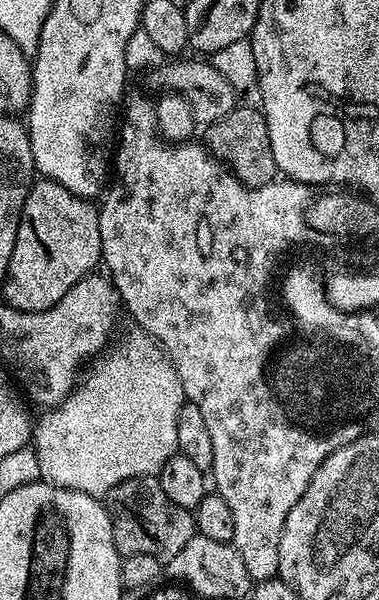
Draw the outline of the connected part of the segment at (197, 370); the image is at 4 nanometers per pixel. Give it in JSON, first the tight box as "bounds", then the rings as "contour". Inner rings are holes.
{"bounds":[98,92,332,582],"contour":[[[128,92],[125,97],[125,108],[121,113],[121,124],[117,129],[117,148],[113,153],[113,180],[102,198],[103,205],[98,206],[103,252],[101,261],[104,266],[107,264],[106,272],[111,282],[115,284],[116,291],[119,292],[119,299],[126,316],[128,313],[135,320],[134,324],[162,347],[163,352],[171,360],[172,367],[177,371],[177,379],[181,379],[184,398],[190,404],[196,405],[201,411],[201,416],[205,418],[205,424],[209,426],[209,435],[213,438],[213,463],[209,470],[213,478],[213,489],[221,499],[225,499],[225,503],[229,503],[229,511],[233,511],[233,539],[230,544],[234,545],[241,555],[245,571],[249,571],[252,582],[269,581],[278,578],[279,575],[281,531],[285,527],[285,519],[293,503],[301,499],[305,487],[309,487],[309,479],[320,472],[318,469],[322,467],[323,460],[328,460],[332,456],[330,442],[310,440],[287,426],[287,421],[284,421],[279,408],[268,396],[261,376],[263,357],[266,357],[267,349],[271,347],[276,336],[275,325],[270,324],[264,316],[264,281],[267,281],[267,275],[279,251],[295,237],[299,237],[301,231],[306,230],[302,226],[302,214],[311,204],[313,193],[308,186],[290,179],[276,179],[270,181],[268,185],[251,189],[245,183],[241,183],[241,179],[237,179],[237,175],[222,161],[218,161],[213,154],[208,153],[202,144],[172,143],[163,140],[158,132],[155,101],[151,99],[146,101],[139,93]]]}

